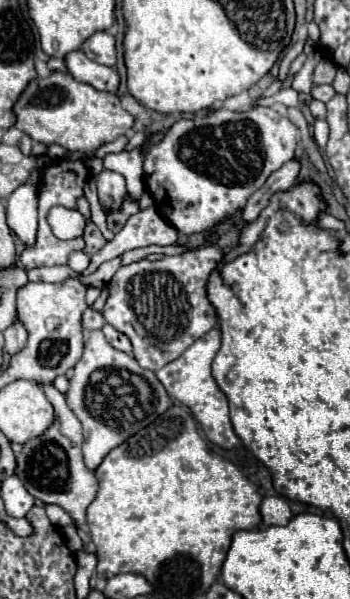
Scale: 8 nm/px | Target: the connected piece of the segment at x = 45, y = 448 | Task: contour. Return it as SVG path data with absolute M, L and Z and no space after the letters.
M44 385L44 391L54 407L56 417L54 417L52 427L42 437L28 441L22 449L22 453L16 455L16 459L18 459L16 475L22 479L22 483L26 485L28 493L32 497L40 499L42 503L62 507L72 517L74 525L82 527L86 523L86 509L96 499L98 481L96 481L94 473L90 473L84 465L82 425L76 419L76 415L68 409L65 395L58 393L52 385Z

